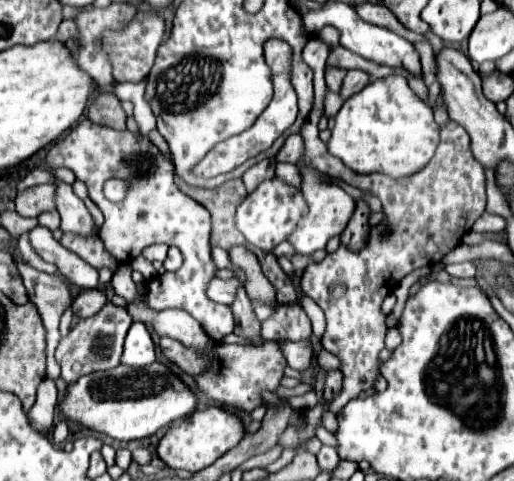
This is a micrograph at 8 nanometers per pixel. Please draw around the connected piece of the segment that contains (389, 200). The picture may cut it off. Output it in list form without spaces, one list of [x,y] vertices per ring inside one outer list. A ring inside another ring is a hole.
[[[314,37],[302,51],[302,61],[314,71],[314,89],[316,103],[314,113],[308,115],[302,137],[306,143],[304,163],[314,167],[330,177],[344,179],[346,183],[370,191],[376,195],[386,213],[386,221],[378,227],[372,227],[366,247],[360,253],[350,253],[348,247],[338,247],[332,255],[326,255],[320,263],[310,263],[302,273],[302,289],[304,293],[316,301],[316,305],[326,315],[326,333],[322,337],[322,347],[342,361],[344,373],[344,389],[330,403],[330,409],[340,411],[350,399],[358,397],[366,389],[374,387],[374,381],[380,375],[380,351],[384,349],[386,337],[386,315],[380,311],[382,301],[392,291],[390,285],[396,285],[406,273],[434,265],[442,261],[446,253],[450,253],[456,245],[460,245],[462,235],[472,229],[474,221],[484,213],[486,193],[484,193],[484,169],[474,159],[470,151],[468,133],[454,121],[448,121],[440,133],[440,145],[432,161],[416,175],[392,179],[382,173],[358,175],[350,171],[338,157],[330,155],[326,145],[318,137],[318,119],[322,117],[322,101],[326,93],[324,83],[324,67],[328,59],[328,47]]]

